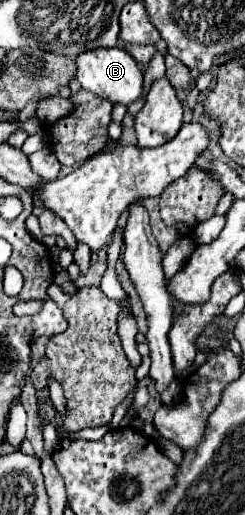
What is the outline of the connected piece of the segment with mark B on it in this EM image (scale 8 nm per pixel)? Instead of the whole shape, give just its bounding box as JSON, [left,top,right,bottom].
[75,47,143,105]

